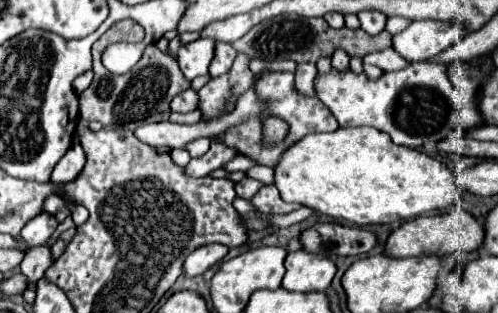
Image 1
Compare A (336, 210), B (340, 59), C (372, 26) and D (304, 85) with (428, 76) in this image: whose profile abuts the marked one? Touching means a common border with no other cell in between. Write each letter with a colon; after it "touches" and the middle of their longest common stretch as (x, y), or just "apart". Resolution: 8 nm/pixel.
A: touches (384, 132)
B: touches (340, 72)
C: apart
D: touches (315, 87)

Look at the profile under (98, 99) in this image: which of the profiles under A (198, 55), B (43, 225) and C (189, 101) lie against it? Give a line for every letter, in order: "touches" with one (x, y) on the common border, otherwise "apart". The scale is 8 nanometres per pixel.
A: touches (181, 70)
B: apart
C: touches (176, 95)

